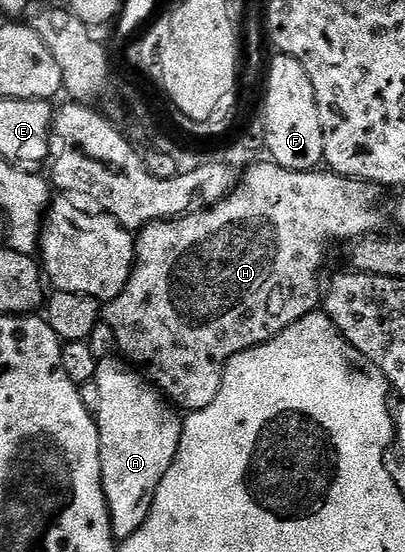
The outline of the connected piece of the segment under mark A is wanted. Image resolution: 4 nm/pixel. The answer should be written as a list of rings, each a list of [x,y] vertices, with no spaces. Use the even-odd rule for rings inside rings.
[[[103,357],[92,379],[98,397],[94,406],[92,402],[92,413],[96,423],[96,462],[98,458],[102,473],[100,490],[111,511],[141,511],[172,457],[170,425],[175,411],[133,365],[118,358]]]

